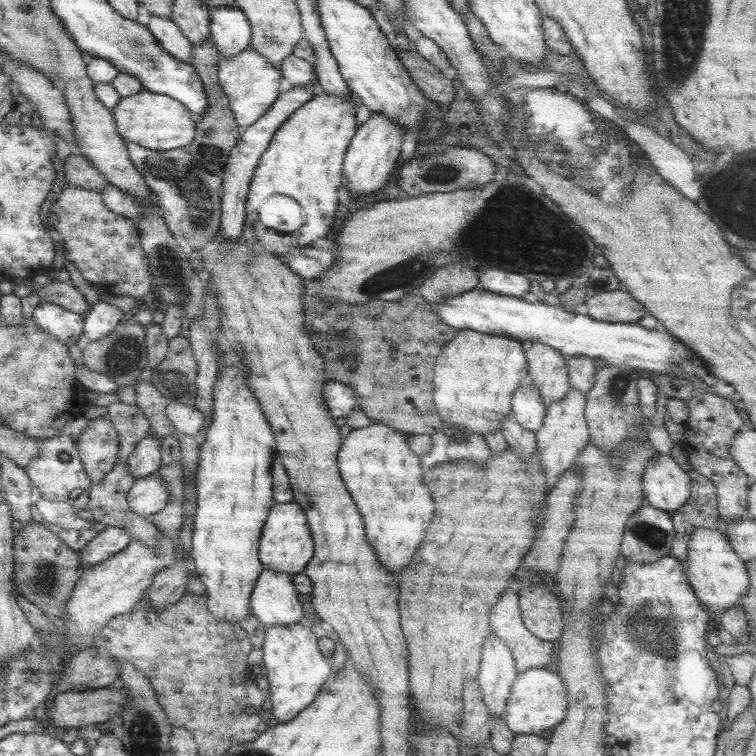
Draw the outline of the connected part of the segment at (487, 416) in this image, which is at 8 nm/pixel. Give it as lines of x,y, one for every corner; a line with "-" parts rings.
471,330
457,332
457,336
443,346
435,358
431,402
445,430
483,438
501,430
503,420
507,420
511,412
511,398
527,378
527,360
521,346
523,344
507,338
483,336

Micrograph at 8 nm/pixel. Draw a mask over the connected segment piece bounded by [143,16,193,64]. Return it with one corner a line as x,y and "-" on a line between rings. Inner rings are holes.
151,16
149,22
143,22
147,26
147,30
157,38
157,42
163,46
165,52
169,52
175,60
191,64
191,50
193,44
187,40
187,36
177,28
175,22
171,20
163,20
157,16

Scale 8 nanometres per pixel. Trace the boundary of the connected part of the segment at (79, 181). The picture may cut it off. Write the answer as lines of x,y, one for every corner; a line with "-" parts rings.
71,154
67,158
65,180
69,186
77,186
91,192
101,192
105,186
109,186
103,174
85,156
79,156
79,154

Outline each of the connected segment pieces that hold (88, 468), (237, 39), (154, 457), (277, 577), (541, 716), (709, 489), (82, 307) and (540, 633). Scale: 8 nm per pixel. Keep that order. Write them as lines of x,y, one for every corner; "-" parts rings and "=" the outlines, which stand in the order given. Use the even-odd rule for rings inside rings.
105,418
91,420
77,436
77,452
91,486
101,484
103,476
115,468
117,462
117,432
=
217,8
209,16
209,38
221,62
249,48
251,26
239,8
=
147,434
143,440
139,440
135,450
127,458
127,468
135,476
135,480
157,474
157,470
161,468
161,438
=
263,570
249,596
249,610
255,620
265,624
265,628
287,628
291,624
299,624
303,618
297,594
293,576
=
531,668
517,674
505,704
503,722
515,736
543,736
545,732
549,732
547,728
553,728
559,720
563,720
565,706
565,690
559,676
543,668
=
689,470
691,494
683,508
671,514
675,528
675,542
671,544
671,556
681,562
681,570
687,570
687,548
695,530
717,530
717,492
711,480
697,470
=
49,282
39,290
39,298
41,302
49,302
55,304
67,312
73,312
77,316
83,316
85,312
91,310
91,304
85,302
85,296
73,286
73,282
=
517,586
521,620
527,632
545,642
557,642
563,634
563,616
559,598
547,588

